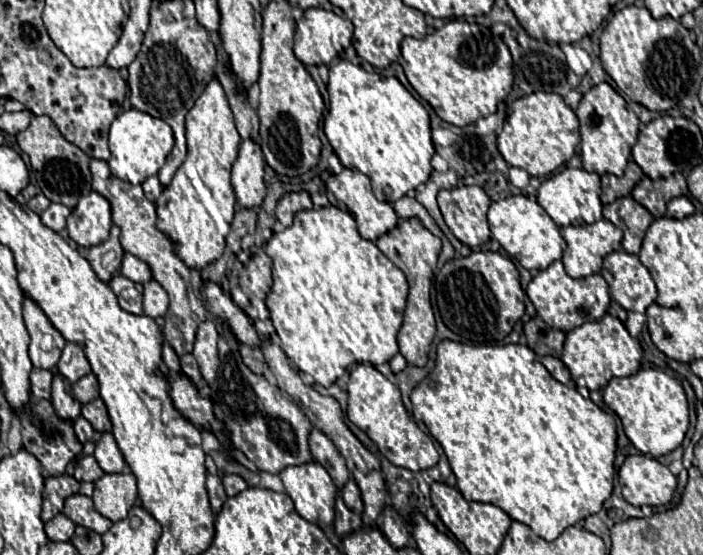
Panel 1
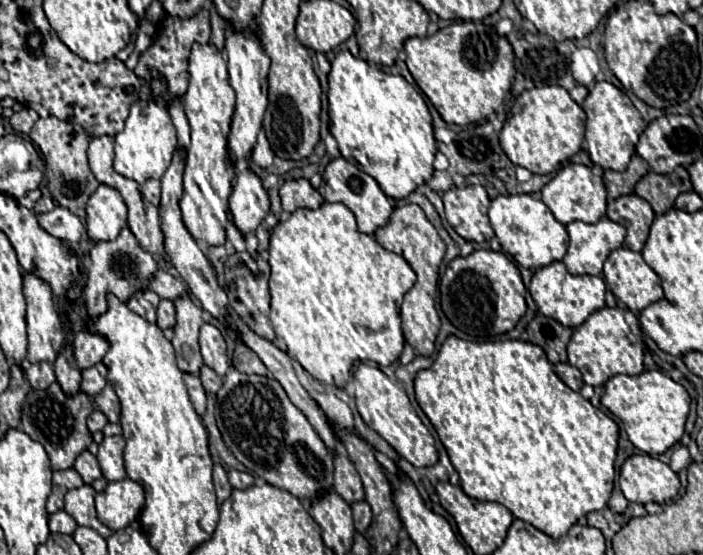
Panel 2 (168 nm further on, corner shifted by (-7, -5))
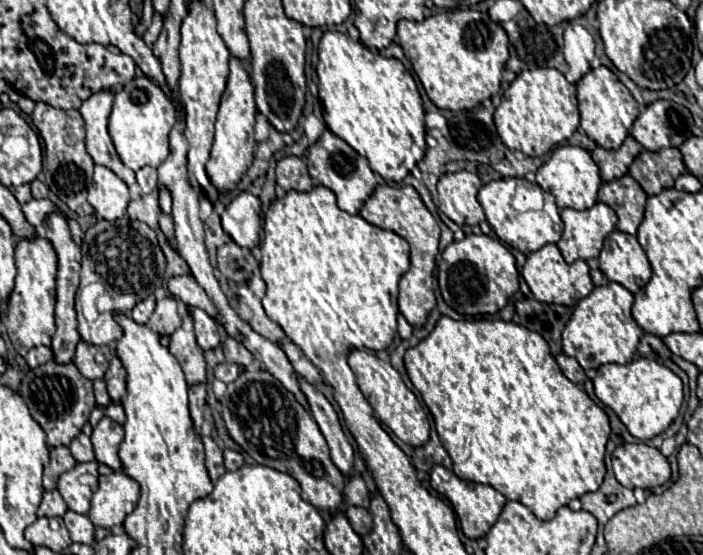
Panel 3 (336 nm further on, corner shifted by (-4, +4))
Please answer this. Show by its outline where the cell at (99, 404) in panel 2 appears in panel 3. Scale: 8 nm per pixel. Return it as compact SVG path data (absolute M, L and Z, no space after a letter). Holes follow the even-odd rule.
M113 355L111 359L111 365L105 373L105 381L107 381L111 401L121 403L125 395L125 367L121 367L121 359L117 359L117 355Z

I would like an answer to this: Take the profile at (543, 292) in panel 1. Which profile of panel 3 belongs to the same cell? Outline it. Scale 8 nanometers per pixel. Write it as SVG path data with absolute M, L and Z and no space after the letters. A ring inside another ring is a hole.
M547 243L539 251L529 253L527 263L525 263L521 273L523 273L529 289L533 291L535 299L541 301L541 303L555 303L555 305L575 307L595 287L591 283L591 277L589 277L589 265L583 259L577 259L577 261L567 265L565 259L561 257L561 251L553 243Z

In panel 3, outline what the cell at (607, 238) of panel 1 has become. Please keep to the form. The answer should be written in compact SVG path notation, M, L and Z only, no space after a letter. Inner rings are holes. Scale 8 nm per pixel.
M601 201L585 211L565 207L561 209L561 219L563 235L557 247L567 263L599 257L605 237L617 227L615 211Z

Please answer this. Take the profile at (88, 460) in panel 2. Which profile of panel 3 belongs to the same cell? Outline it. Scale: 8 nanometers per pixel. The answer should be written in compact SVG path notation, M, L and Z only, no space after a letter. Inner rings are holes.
M79 433L79 435L71 441L69 449L71 449L75 461L79 461L79 463L83 463L83 461L93 461L93 459L95 459L91 439L89 439L87 435L83 435L83 433Z

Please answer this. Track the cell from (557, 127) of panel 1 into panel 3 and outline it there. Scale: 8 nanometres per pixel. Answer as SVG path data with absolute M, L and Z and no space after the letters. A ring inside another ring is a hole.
M539 67L533 71L521 71L505 91L501 105L495 111L495 125L501 141L511 151L523 151L529 157L541 157L553 147L565 143L579 127L575 85L571 85L557 69Z

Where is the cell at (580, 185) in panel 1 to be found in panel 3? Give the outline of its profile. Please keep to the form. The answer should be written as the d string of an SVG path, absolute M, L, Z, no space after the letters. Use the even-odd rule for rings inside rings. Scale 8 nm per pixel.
M559 145L551 157L537 169L537 185L543 191L555 195L557 207L571 207L571 209L589 209L597 203L597 191L601 187L599 167L593 163L589 151L573 145Z

